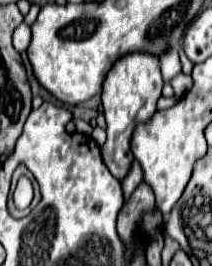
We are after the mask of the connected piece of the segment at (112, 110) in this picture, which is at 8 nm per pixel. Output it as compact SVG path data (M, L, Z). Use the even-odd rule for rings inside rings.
M130 52L118 58L106 74L106 80L102 84L102 104L108 124L108 140L100 150L104 164L118 180L122 180L128 174L128 168L134 160L130 152L130 132L134 130L134 124L150 120L150 116L156 112L156 102L162 96L162 84L164 80L160 74L158 58L154 58L148 52Z

